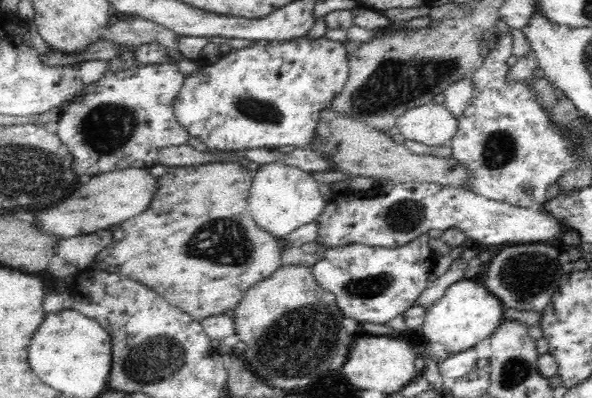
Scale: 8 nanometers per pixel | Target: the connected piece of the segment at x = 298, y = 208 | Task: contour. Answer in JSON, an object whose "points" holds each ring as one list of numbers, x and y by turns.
{"points":[[271,162,271,164,260,165,252,180,248,196,248,209,255,223,271,236,277,239,286,237,288,234,301,229,303,226,317,221,317,217,323,212,328,201,323,199,319,193,322,182,317,181,311,172,287,166,283,162]]}

